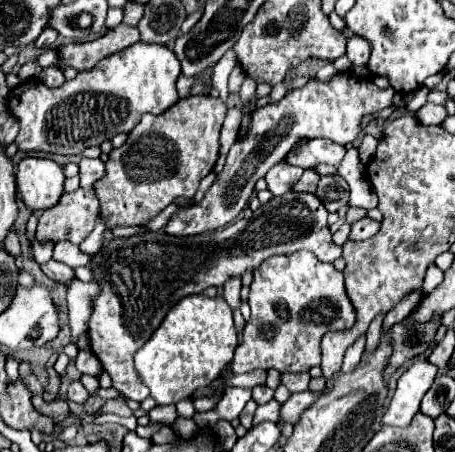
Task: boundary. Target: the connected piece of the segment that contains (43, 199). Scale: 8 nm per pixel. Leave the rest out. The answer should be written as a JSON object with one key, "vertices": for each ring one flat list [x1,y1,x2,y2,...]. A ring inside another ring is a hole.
{"vertices":[[24,158,16,168,16,184,24,204,32,210,48,210,64,194,64,170,50,158]]}

